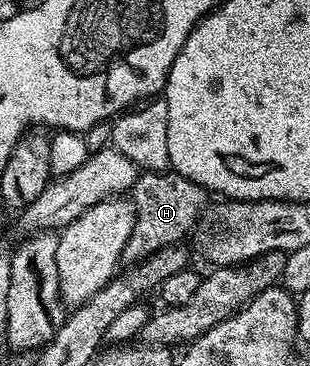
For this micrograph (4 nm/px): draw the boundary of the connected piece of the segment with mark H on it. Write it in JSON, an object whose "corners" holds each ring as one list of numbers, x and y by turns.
{"corners":[[174,171,140,172,135,186,129,190,129,197,135,207,135,222,123,248,123,261,127,263,143,261,159,249,180,244,183,236,187,232,188,236,196,228,201,214,209,205,206,189]]}

